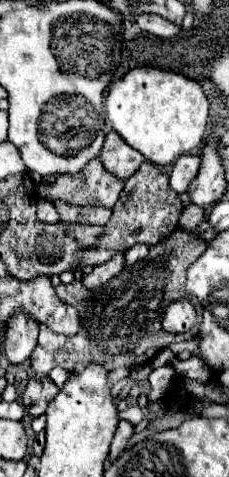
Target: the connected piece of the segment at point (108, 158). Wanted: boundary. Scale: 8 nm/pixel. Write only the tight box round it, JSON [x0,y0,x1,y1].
[101,130,143,180]

